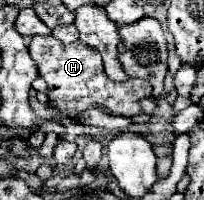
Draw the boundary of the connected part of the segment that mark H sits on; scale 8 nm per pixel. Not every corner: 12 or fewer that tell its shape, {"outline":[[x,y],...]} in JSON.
{"outline":[[32,37],[50,107],[74,117],[94,105],[142,113],[146,79],[108,79],[80,39]]}

